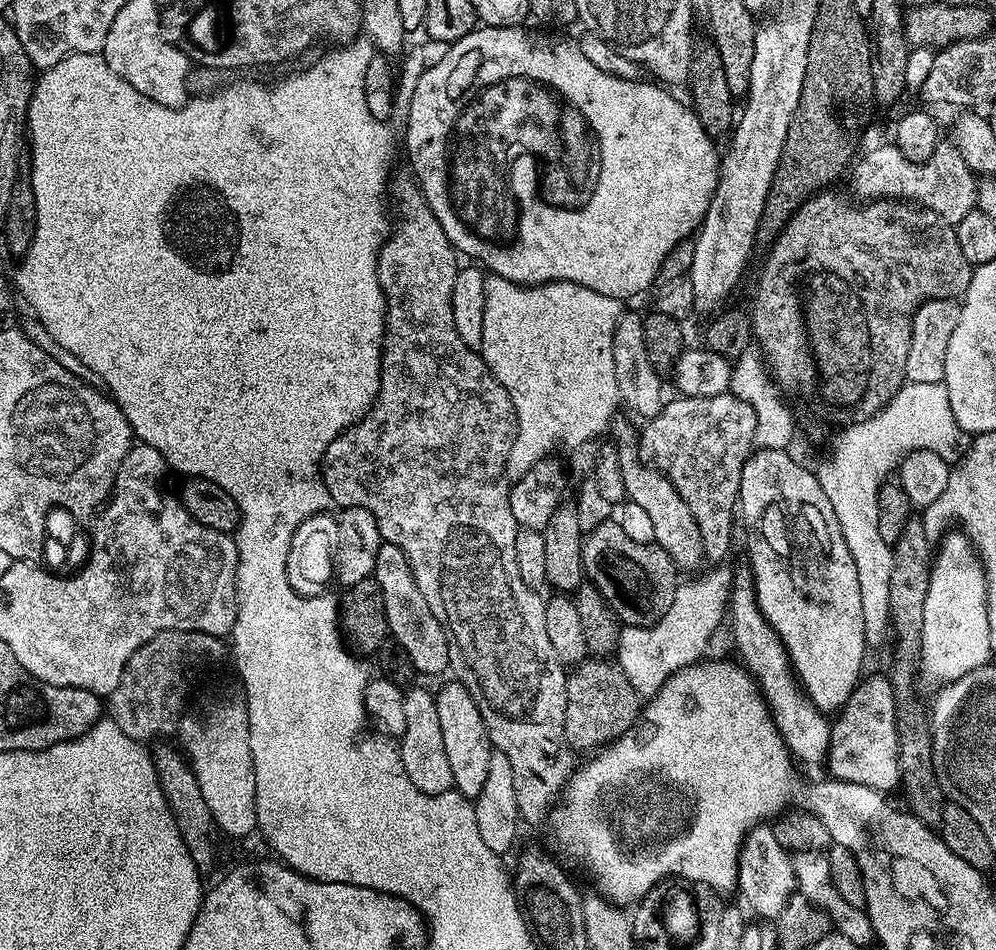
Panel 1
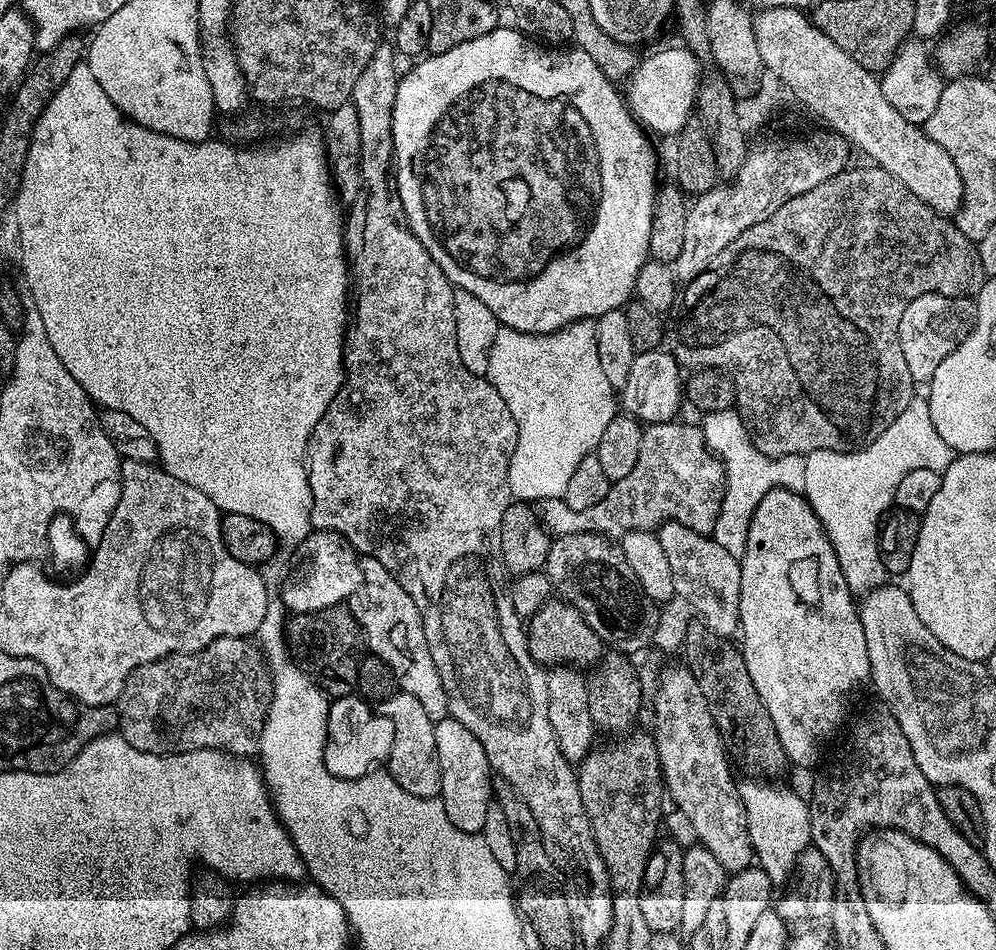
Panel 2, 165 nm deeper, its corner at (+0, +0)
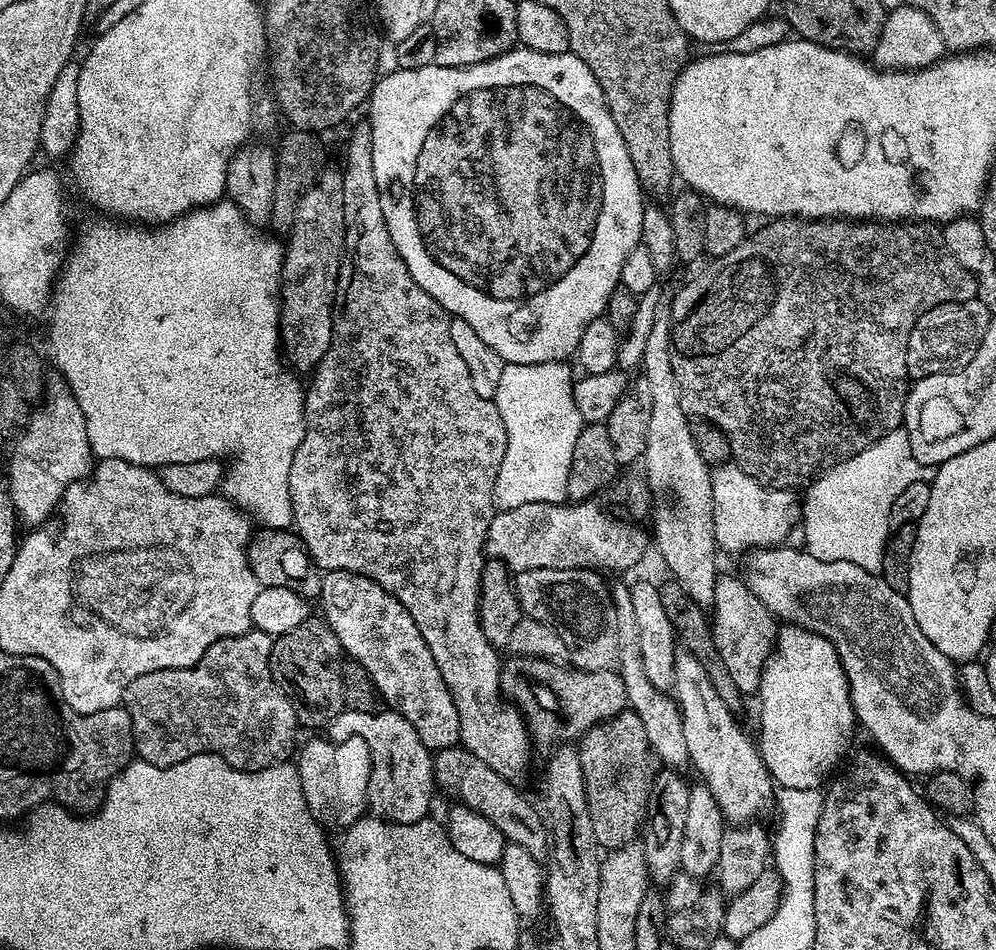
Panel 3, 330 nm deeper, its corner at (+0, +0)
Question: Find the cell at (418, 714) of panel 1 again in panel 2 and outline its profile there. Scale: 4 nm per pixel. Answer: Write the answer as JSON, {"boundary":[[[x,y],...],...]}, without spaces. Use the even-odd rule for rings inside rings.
{"boundary":[[[396,691],[389,700],[379,701],[378,708],[392,723],[392,753],[388,756],[387,772],[406,790],[415,796],[440,795],[440,771],[438,770],[438,750],[434,746],[434,721],[426,710],[422,710],[414,694]]]}

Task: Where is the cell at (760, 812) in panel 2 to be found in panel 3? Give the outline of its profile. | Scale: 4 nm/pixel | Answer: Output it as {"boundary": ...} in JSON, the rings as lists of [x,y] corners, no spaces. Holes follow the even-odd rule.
{"boundary":[[[683,650],[677,651],[676,661],[674,662],[674,682],[672,683],[671,691],[674,693],[674,699],[676,704],[680,708],[680,713],[682,714],[682,728],[683,733],[686,734],[686,750],[688,751],[688,758],[691,764],[691,767],[696,767],[700,771],[699,779],[703,783],[708,785],[708,789],[712,794],[714,794],[714,800],[718,802],[718,806],[722,810],[725,821],[729,825],[735,826],[738,824],[746,824],[752,821],[755,821],[757,818],[760,818],[760,815],[767,810],[768,807],[773,807],[774,804],[774,781],[772,775],[766,770],[764,765],[764,760],[760,757],[760,749],[758,747],[757,741],[752,740],[747,736],[746,733],[740,729],[740,724],[735,720],[733,709],[730,709],[726,706],[726,702],[722,702],[722,698],[718,694],[718,690],[714,690],[714,682],[710,682],[710,674],[706,674],[706,670],[702,666],[702,662],[698,662],[698,658],[692,652],[686,652]]]}

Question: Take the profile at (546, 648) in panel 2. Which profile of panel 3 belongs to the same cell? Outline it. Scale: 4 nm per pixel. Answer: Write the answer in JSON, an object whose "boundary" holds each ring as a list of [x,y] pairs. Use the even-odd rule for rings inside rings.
{"boundary":[[[509,655],[500,669],[500,691],[505,701],[520,709],[536,746],[564,746],[579,741],[595,724],[628,708],[626,682],[622,682],[619,671],[607,668],[583,672],[542,656]]]}

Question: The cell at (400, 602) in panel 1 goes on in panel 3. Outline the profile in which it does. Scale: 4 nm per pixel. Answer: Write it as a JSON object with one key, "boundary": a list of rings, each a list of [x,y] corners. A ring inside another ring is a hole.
{"boundary":[[[334,570],[324,572],[320,578],[320,594],[318,603],[324,607],[322,619],[338,634],[338,642],[344,647],[345,653],[351,659],[357,660],[370,674],[381,701],[391,711],[398,712],[422,738],[422,742],[429,750],[441,748],[455,748],[460,744],[460,723],[458,722],[458,710],[452,701],[450,690],[446,682],[442,682],[442,674],[438,670],[438,662],[434,662],[434,654],[430,654],[430,646],[422,638],[414,618],[382,586],[378,586],[370,578],[359,576],[356,572],[346,570]]]}

